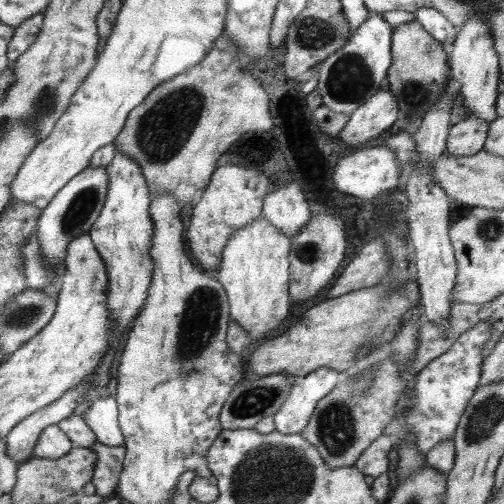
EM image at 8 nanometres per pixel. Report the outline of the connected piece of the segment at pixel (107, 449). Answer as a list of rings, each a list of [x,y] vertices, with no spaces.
[[[99,440],[93,448],[99,454],[93,482],[97,492],[109,499],[119,491],[127,462],[127,446],[108,446]]]

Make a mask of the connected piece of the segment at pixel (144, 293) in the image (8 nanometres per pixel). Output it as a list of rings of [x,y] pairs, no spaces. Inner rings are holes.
[[[117,150],[117,157],[107,166],[111,176],[111,190],[107,206],[95,228],[89,234],[100,254],[108,263],[112,286],[109,294],[109,309],[115,320],[115,332],[122,340],[122,332],[133,324],[132,320],[147,304],[154,283],[155,258],[152,254],[156,226],[152,220],[153,194],[144,169],[129,154]]]

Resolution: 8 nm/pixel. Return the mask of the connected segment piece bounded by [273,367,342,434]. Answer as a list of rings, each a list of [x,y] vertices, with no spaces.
[[[320,367],[296,380],[286,402],[273,414],[275,430],[282,434],[301,434],[318,401],[331,392],[341,377],[337,370]]]

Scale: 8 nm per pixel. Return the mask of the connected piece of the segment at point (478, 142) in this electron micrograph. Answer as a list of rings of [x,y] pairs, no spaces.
[[[469,116],[450,127],[446,150],[454,156],[470,156],[483,148],[490,122]]]

